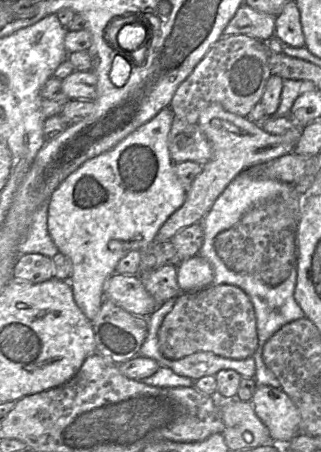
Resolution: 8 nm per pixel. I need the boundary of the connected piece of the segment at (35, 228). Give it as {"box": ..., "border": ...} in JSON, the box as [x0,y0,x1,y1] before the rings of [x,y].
{"box":[18,199,58,257],"border":[[[50,199],[43,202],[33,215],[32,223],[18,246],[18,254],[39,253],[54,257],[58,248],[48,232],[48,211]]]}

